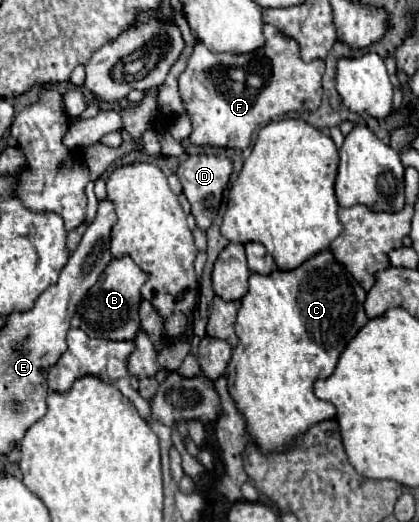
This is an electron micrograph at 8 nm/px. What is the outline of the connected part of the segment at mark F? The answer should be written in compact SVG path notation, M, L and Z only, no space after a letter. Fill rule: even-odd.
M265 25L267 43L247 55L211 53L203 43L195 45L187 69L179 75L179 93L193 123L193 145L219 145L245 149L257 125L263 125L289 111L309 111L321 105L321 77L325 61L305 63L299 57L299 43L273 25Z

